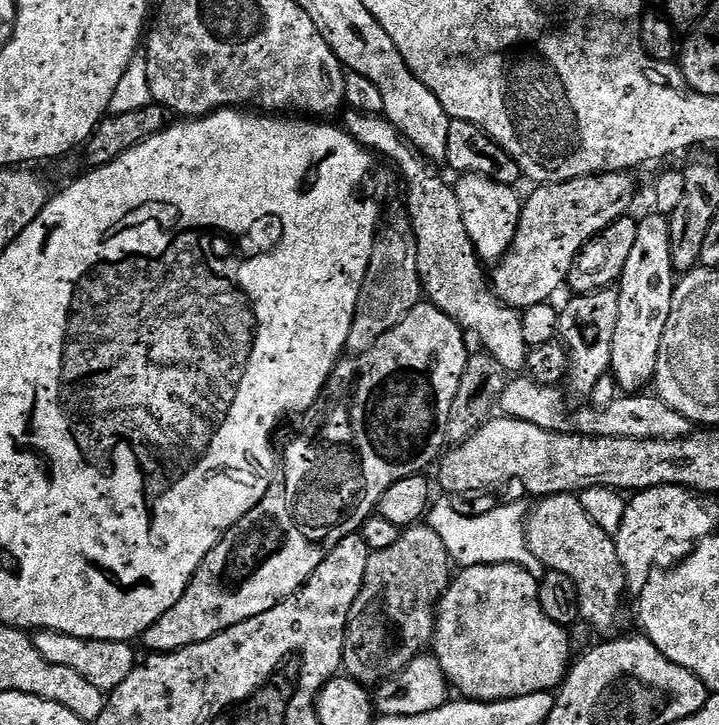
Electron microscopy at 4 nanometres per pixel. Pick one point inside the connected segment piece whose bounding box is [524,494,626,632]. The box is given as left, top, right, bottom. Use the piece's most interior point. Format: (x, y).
(560, 533)

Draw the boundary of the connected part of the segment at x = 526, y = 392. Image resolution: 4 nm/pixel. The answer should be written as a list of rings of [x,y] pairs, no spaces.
[[[512,378],[505,383],[504,391],[500,393],[500,398],[498,401],[498,408],[501,413],[505,416],[510,416],[514,420],[521,420],[522,422],[530,422],[534,426],[542,426],[542,430],[550,430],[551,432],[572,432],[573,429],[581,436],[613,436],[615,440],[618,438],[638,438],[639,440],[677,440],[683,436],[691,436],[694,431],[694,425],[691,420],[685,418],[682,414],[678,414],[678,410],[674,410],[670,406],[666,406],[666,402],[662,402],[660,397],[655,394],[649,394],[649,396],[644,396],[648,394],[620,394],[617,400],[612,400],[608,405],[605,406],[604,412],[599,412],[596,408],[580,408],[576,413],[573,414],[572,420],[568,417],[568,400],[559,391],[559,387],[550,384],[539,384],[537,380],[531,378],[525,378],[525,380],[516,380],[520,378]]]

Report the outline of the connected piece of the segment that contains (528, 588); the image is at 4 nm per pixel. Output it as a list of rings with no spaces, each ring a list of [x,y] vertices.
[[[479,564],[457,573],[440,597],[436,614],[437,633],[464,632],[464,640],[450,637],[444,652],[449,685],[455,691],[457,688],[461,697],[485,702],[559,689],[570,667],[569,631],[543,613],[539,604],[540,580],[517,564]]]

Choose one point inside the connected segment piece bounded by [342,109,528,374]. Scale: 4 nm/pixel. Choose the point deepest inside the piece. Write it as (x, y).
(451, 276)

